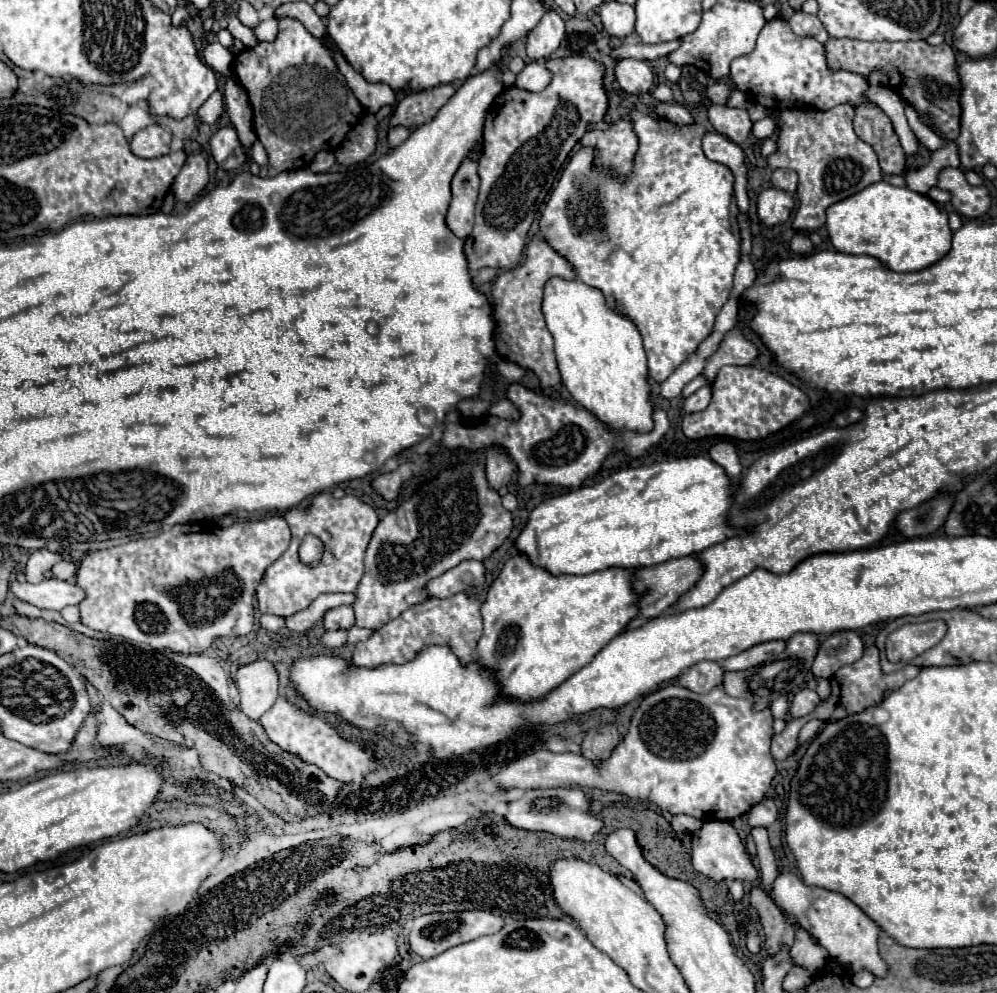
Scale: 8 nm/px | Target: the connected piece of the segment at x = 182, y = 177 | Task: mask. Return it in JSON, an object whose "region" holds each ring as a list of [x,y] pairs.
{"region":[[[189,155],[181,173],[175,177],[171,185],[171,193],[177,203],[191,203],[197,197],[197,193],[203,191],[207,181],[209,173],[203,155]]]}

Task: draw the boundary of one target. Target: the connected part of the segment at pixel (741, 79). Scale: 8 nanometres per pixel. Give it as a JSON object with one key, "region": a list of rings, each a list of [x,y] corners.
{"region":[[[785,19],[767,21],[757,37],[757,47],[753,53],[733,59],[729,77],[721,81],[711,81],[707,87],[707,95],[713,105],[725,105],[733,91],[741,91],[749,95],[753,103],[765,105],[769,111],[783,109],[817,109],[829,111],[841,103],[849,103],[853,107],[863,105],[867,99],[869,83],[865,77],[857,73],[849,73],[845,69],[829,69],[825,57],[825,45],[813,37],[795,35]]]}

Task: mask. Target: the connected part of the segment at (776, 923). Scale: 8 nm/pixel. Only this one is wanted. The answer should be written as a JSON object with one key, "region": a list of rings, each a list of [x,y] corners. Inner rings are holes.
{"region":[[[753,887],[749,895],[749,905],[757,911],[759,921],[765,933],[765,951],[777,953],[781,945],[793,945],[795,941],[795,925],[787,921],[783,911],[769,899],[769,895],[761,887]]]}

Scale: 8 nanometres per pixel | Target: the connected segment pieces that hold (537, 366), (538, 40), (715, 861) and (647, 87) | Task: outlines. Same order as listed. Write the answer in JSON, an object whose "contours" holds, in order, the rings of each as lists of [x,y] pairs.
{"contours":[[[[535,235],[525,249],[525,261],[513,269],[503,271],[495,279],[495,283],[491,287],[491,305],[493,305],[493,321],[495,321],[493,339],[495,339],[497,355],[523,369],[533,371],[539,377],[541,389],[559,393],[561,375],[559,375],[559,369],[555,363],[553,337],[543,321],[543,311],[541,311],[545,283],[553,277],[571,281],[577,277],[577,271],[543,237]]],[[[549,11],[541,17],[541,21],[535,25],[535,29],[527,35],[527,55],[531,61],[547,59],[563,41],[565,37],[565,23],[555,13]]],[[[705,821],[699,831],[693,833],[693,855],[691,855],[693,869],[709,879],[725,881],[725,879],[739,879],[739,881],[759,881],[759,871],[753,865],[751,857],[747,855],[741,837],[737,831],[723,821]]],[[[621,59],[615,67],[615,77],[619,87],[629,95],[651,93],[655,89],[655,77],[645,61]]]]}

